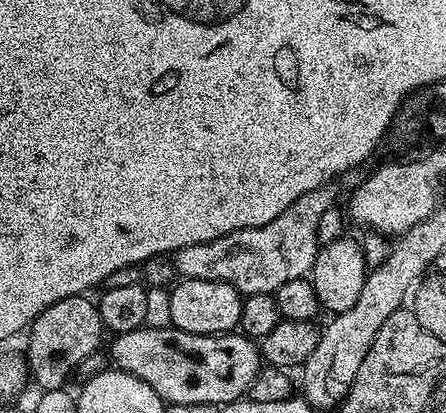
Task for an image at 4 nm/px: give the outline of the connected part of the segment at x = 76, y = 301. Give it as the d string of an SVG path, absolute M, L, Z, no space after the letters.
M79 295L69 297L68 299L60 299L56 303L52 303L44 311L40 311L40 315L32 322L28 330L30 338L26 341L26 349L24 348L24 356L28 362L28 373L34 381L39 385L39 390L61 389L67 384L66 380L71 380L74 368L78 366L84 359L88 359L88 355L99 352L104 336L102 320L100 319L100 311L97 304L93 300L89 301L89 296Z

